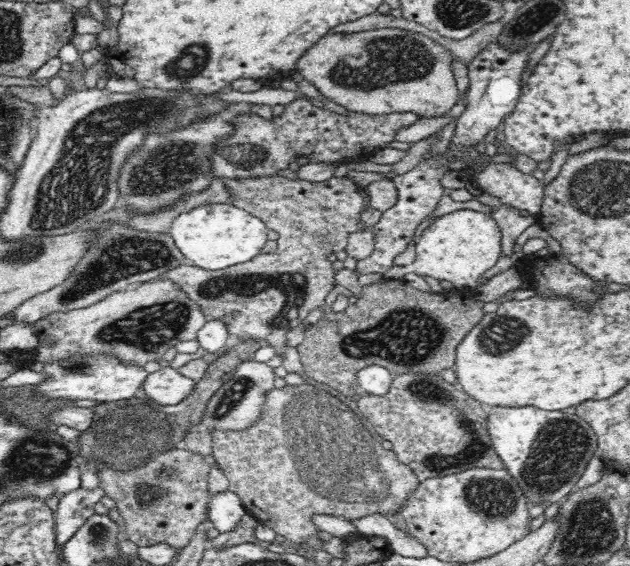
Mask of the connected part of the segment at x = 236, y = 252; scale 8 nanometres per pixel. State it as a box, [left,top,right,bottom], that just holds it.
[169,203,269,271]

